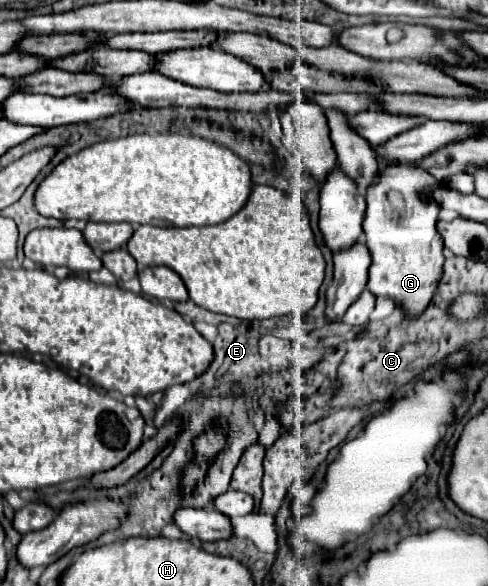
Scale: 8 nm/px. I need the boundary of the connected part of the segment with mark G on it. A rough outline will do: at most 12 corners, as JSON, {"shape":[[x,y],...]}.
{"shape":[[384,166],[366,192],[366,288],[406,318],[444,266],[422,168]]}

